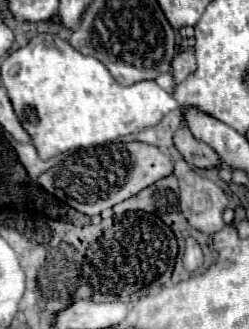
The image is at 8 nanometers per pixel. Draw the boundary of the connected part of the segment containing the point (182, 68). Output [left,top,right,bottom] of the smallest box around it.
[171,49,195,85]

